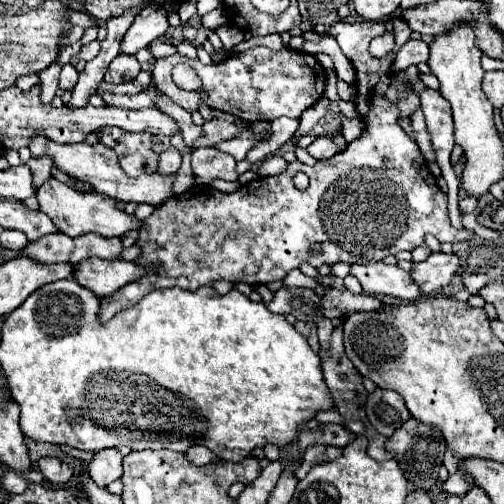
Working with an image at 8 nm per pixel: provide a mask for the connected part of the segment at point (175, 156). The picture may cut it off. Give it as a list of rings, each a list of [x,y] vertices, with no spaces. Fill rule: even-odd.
[[[170,147],[168,151],[164,151],[160,155],[160,165],[158,165],[158,173],[162,175],[170,175],[176,173],[182,165],[182,153],[176,147]]]

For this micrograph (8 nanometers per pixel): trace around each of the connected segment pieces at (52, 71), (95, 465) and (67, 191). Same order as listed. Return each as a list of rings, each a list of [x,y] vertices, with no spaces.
[[[56,59],[44,73],[40,73],[40,87],[42,87],[42,93],[40,97],[44,97],[44,101],[52,101],[52,97],[56,95],[56,89],[58,89],[58,75],[60,75],[60,61]]]
[[[102,449],[88,463],[88,473],[98,487],[106,487],[122,477],[122,453],[118,449]]]
[[[48,179],[36,191],[36,197],[40,203],[40,211],[44,211],[54,221],[54,225],[58,225],[58,229],[68,237],[78,237],[86,233],[98,233],[102,237],[122,237],[128,231],[138,231],[140,227],[144,227],[144,221],[140,221],[136,215],[128,215],[126,211],[118,209],[112,197],[108,199],[108,195],[100,195],[96,191],[80,193],[60,183],[58,179]]]

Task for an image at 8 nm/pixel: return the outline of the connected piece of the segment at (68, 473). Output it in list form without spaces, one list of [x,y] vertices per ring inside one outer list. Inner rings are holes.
[[[42,457],[42,459],[38,461],[38,469],[40,469],[40,473],[44,475],[44,479],[50,481],[52,485],[66,483],[66,481],[72,477],[72,473],[74,473],[74,469],[72,469],[70,463],[60,461],[60,459],[56,459],[56,457]]]

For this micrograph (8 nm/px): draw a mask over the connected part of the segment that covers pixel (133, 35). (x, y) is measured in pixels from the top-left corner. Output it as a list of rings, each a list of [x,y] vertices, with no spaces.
[[[158,5],[142,9],[136,15],[136,19],[132,21],[130,29],[126,31],[126,35],[120,43],[120,53],[136,55],[140,49],[148,47],[154,39],[158,39],[166,31],[168,31],[168,13],[166,13],[166,9],[160,9]]]

